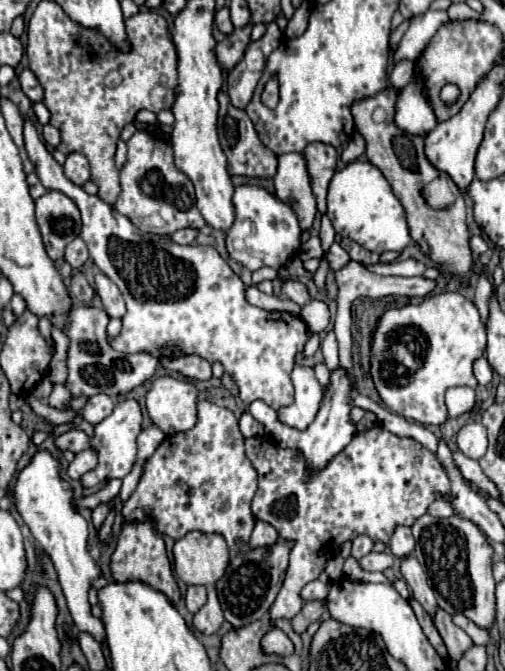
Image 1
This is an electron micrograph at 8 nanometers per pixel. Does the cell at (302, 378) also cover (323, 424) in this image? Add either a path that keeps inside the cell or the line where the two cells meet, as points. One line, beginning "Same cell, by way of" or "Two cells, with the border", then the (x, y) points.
Two cells, with the border (278, 412), (278, 421), (280, 423), (289, 425), (294, 429), (307, 429), (316, 418), (316, 413), (318, 413), (324, 393)

